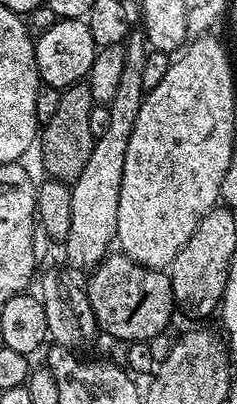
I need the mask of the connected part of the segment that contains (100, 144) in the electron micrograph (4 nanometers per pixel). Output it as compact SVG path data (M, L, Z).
M134 35L125 42L124 72L120 78L120 88L109 103L109 126L103 134L95 136L92 155L80 179L72 183L72 228L64 242L65 256L69 264L99 265L111 252L117 235L117 211L119 210L120 185L124 172L124 155L127 154L128 139L132 136L133 124L140 112L142 101L147 95L144 87L144 63L148 46L141 36Z

